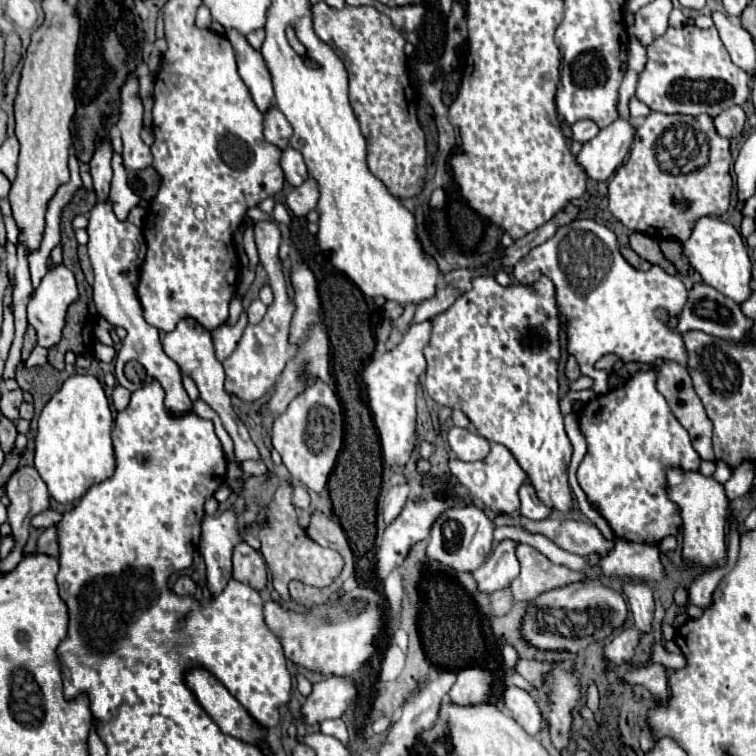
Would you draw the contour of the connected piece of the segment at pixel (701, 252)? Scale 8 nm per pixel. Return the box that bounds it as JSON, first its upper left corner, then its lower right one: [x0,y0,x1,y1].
[682,216,750,304]

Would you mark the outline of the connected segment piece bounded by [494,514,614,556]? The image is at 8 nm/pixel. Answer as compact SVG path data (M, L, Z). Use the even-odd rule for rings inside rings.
M496 516L496 526L504 524L522 524L530 532L540 532L556 542L560 548L578 554L578 556L606 556L614 548L614 540L602 536L602 532L592 522L576 522L564 518L544 518L540 522L528 522L522 516Z

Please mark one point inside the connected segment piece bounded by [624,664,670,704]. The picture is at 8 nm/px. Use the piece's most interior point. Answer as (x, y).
(655, 677)

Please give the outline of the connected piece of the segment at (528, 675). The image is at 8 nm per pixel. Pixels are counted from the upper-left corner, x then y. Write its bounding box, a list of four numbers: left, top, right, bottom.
[516,658,548,684]

